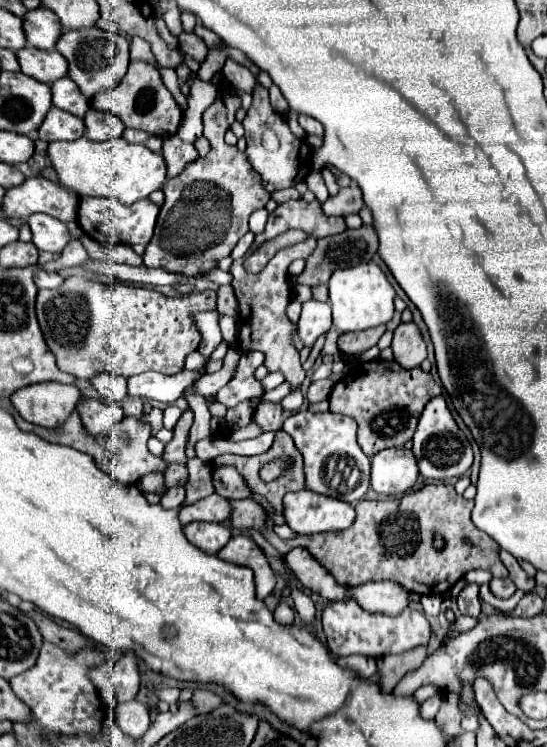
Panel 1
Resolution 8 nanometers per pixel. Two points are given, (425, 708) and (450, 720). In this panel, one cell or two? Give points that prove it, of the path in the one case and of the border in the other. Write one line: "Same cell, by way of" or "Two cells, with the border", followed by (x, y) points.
Two cells, with the border (435, 720), (441, 705), (442, 697)

